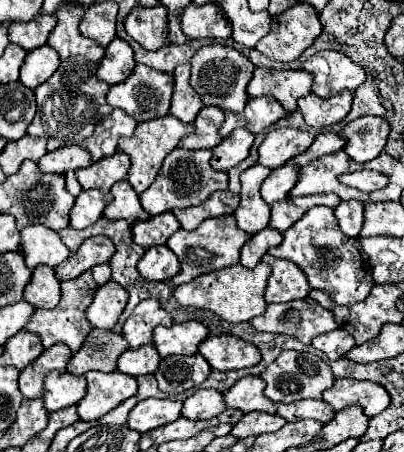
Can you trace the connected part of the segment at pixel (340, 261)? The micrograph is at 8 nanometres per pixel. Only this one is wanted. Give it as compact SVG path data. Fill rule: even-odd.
M315 206L303 214L289 230L283 232L283 242L269 250L275 258L295 262L307 276L315 290L325 292L337 306L351 306L365 300L375 286L369 272L369 260L357 238L349 238L339 230L333 210L327 206Z

